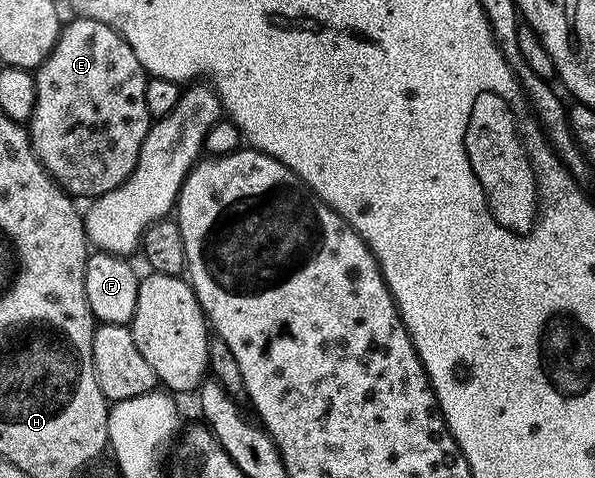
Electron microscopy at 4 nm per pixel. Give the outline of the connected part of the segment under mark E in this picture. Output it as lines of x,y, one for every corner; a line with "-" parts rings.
80,16
73,20
61,26
52,51
34,73
38,94
28,122
28,132
34,154
58,188
74,199
93,199
120,187
136,167
140,147
152,124
144,103
148,74
140,59
136,59
136,51
132,51
132,47
128,47
126,40
108,27
108,23

